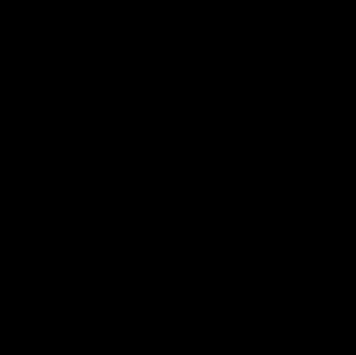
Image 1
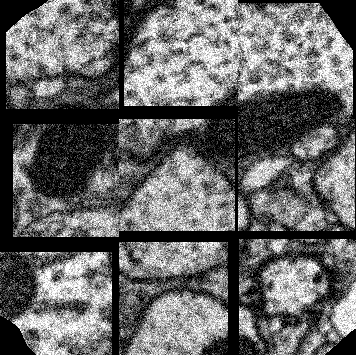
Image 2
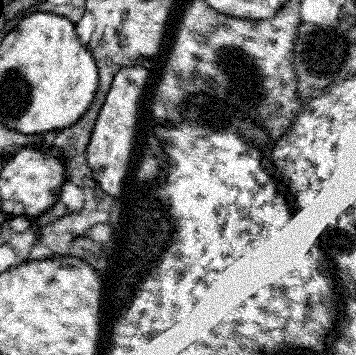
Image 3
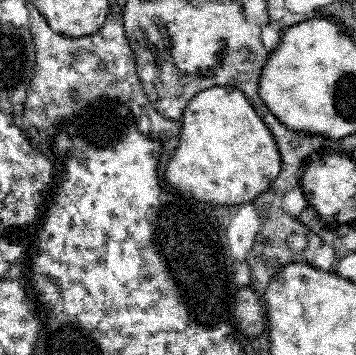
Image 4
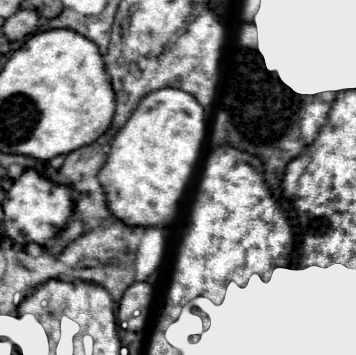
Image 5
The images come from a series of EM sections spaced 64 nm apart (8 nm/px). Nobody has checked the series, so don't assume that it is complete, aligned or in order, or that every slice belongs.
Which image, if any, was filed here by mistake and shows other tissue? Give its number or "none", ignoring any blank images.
none

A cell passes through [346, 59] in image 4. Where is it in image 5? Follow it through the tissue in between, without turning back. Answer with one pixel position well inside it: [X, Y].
[52, 98]

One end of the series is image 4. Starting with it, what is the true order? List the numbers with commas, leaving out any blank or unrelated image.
4, 3, 2, 5

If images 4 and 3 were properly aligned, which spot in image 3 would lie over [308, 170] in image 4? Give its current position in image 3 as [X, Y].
[57, 161]

